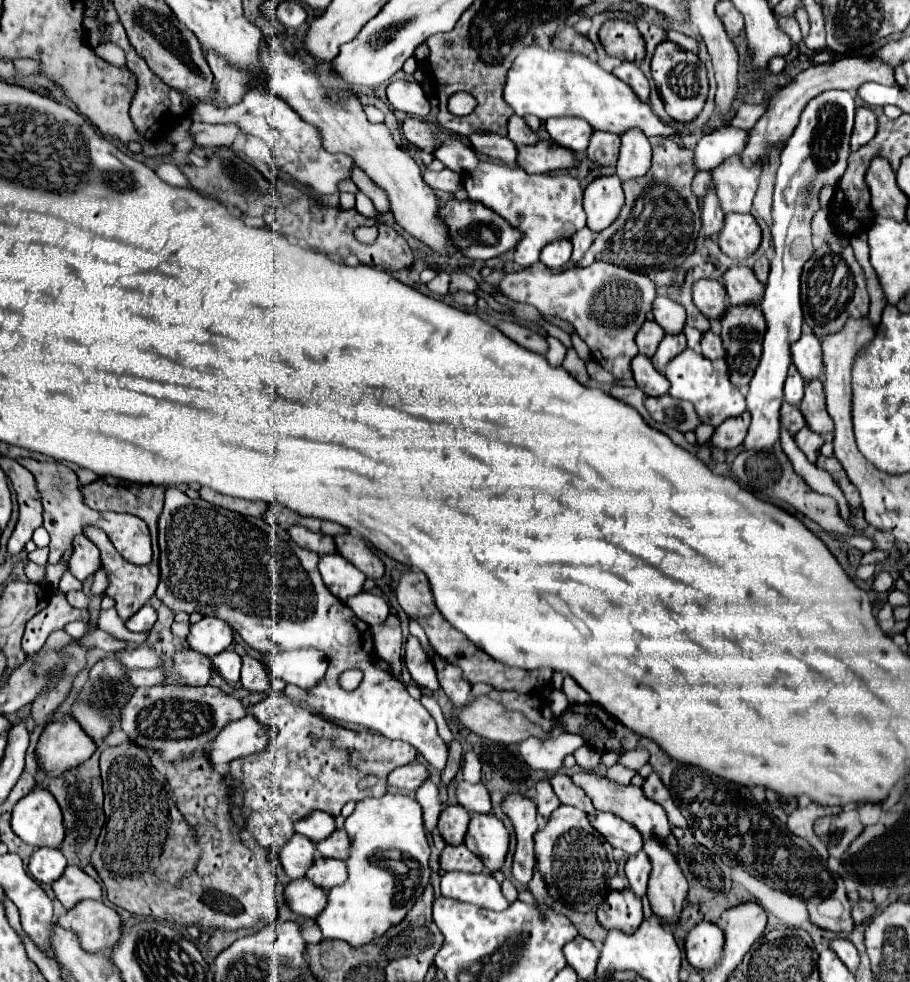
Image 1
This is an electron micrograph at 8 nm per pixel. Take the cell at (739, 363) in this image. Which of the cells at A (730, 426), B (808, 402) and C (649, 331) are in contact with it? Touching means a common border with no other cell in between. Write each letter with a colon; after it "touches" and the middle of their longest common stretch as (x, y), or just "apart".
A: apart
B: apart
C: apart

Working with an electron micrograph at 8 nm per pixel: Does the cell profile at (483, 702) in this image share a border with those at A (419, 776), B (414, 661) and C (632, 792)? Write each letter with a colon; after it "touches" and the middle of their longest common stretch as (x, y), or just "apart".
A: apart
B: apart
C: apart

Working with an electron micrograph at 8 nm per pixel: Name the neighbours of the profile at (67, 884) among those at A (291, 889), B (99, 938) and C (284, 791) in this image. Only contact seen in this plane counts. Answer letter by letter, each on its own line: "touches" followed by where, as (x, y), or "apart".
A: apart
B: touches (82, 900)
C: apart

